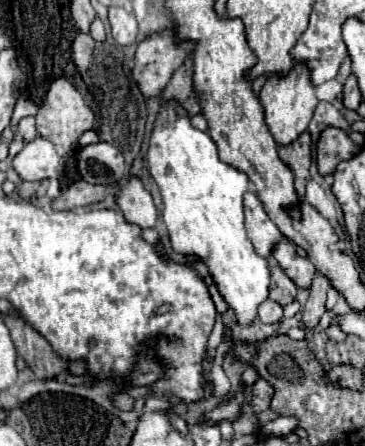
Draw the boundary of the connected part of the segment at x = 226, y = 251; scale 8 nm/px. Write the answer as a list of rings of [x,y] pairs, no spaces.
[[[166,102],[160,108],[148,148],[148,170],[162,192],[162,218],[168,226],[172,250],[198,256],[228,308],[236,312],[236,322],[252,326],[258,318],[258,306],[268,300],[270,258],[256,254],[246,236],[242,196],[250,190],[248,176],[220,162],[210,134],[196,130],[178,102]]]

